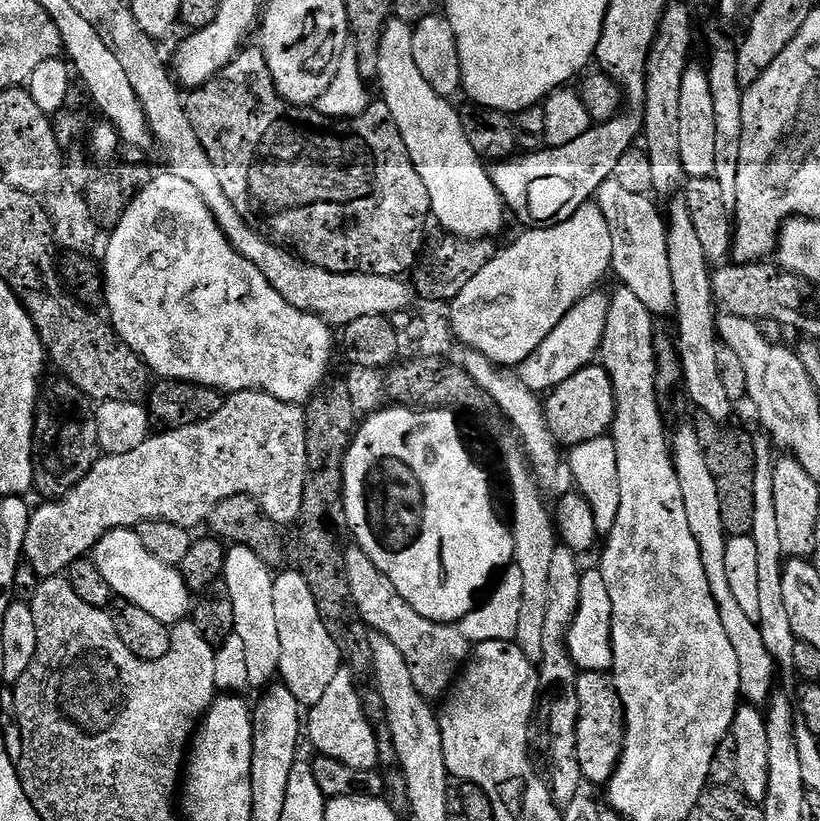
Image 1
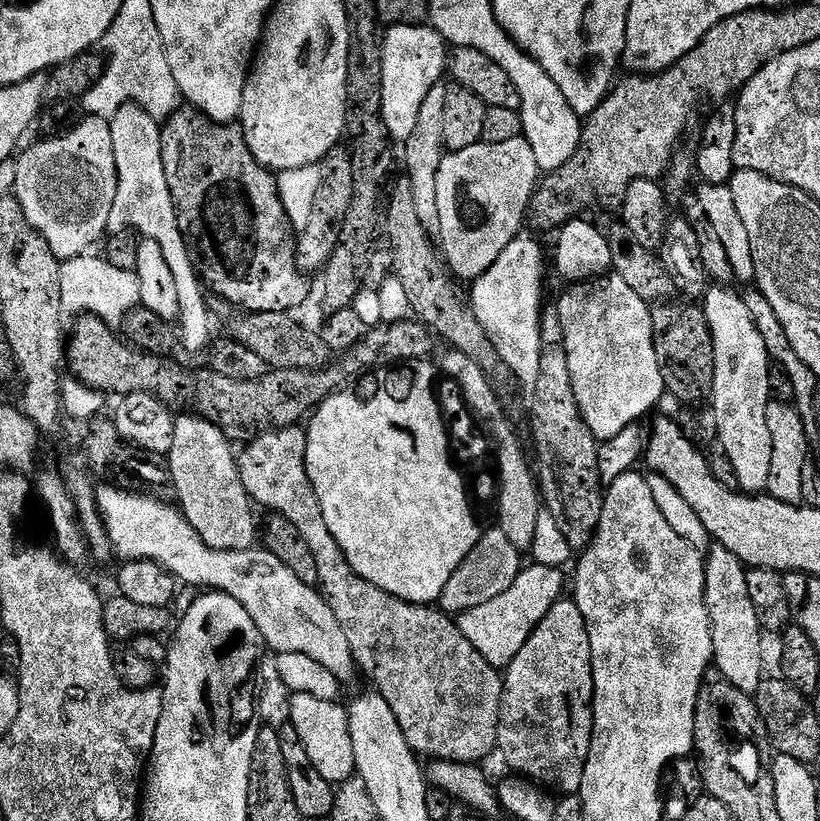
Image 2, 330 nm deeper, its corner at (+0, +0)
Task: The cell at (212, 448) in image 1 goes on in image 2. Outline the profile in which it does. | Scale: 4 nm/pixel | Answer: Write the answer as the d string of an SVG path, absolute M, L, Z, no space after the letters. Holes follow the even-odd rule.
M293 426L290 428L278 428L271 432L262 432L255 440L247 445L248 448L244 453L240 452L238 456L239 470L241 481L245 484L245 489L251 499L257 505L261 504L264 508L269 508L269 513L284 516L290 522L294 522L294 526L298 526L298 531L302 533L302 538L306 538L306 546L310 546L310 554L314 554L314 566L318 566L318 585L319 591L327 600L330 610L334 610L334 618L338 618L338 622L342 625L342 630L346 633L346 642L350 642L350 650L352 657L356 660L357 669L361 673L372 679L371 687L380 693L382 698L386 698L386 702L390 706L390 710L394 710L394 718L398 718L398 726L402 726L402 734L406 738L406 742L410 745L413 752L428 756L436 756L437 761L455 760L458 764L476 764L484 762L491 752L497 751L496 739L498 738L498 718L500 717L500 707L502 706L502 698L504 697L504 678L501 669L490 666L490 662L486 662L486 658L482 658L482 654L478 654L478 650L474 650L474 646L468 639L466 634L462 634L459 623L449 613L441 610L436 606L425 606L422 604L411 604L405 600L400 600L396 596L391 596L386 590L382 590L378 586L374 586L370 582L366 582L366 578L362 578L350 566L350 562L346 558L346 554L342 550L342 546L338 546L338 542L334 538L334 534L330 534L330 526L326 526L326 518L322 518L322 506L318 502L318 498L314 494L314 486L308 477L306 470L306 442L308 441L308 433L303 427Z

